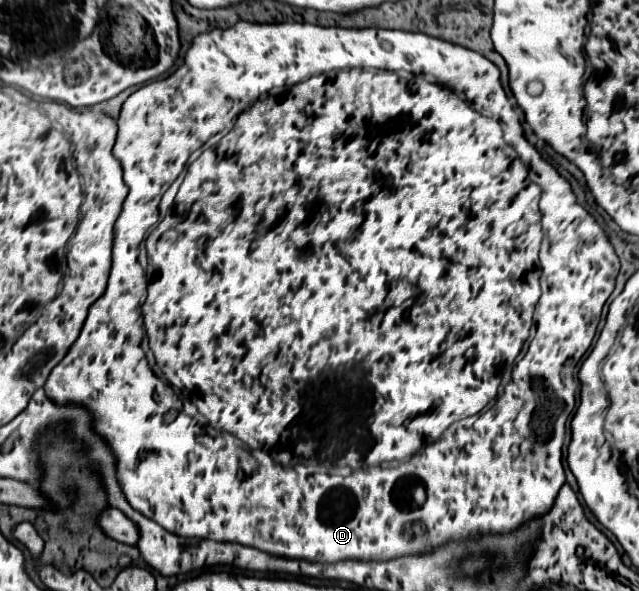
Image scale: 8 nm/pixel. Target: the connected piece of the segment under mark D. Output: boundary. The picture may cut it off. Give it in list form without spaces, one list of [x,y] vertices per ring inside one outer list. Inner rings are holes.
[[[237,22],[237,24],[235,24],[235,26],[231,26],[231,28],[225,28],[225,30],[219,30],[219,28],[215,28],[215,30],[211,30],[211,32],[205,32],[205,34],[199,34],[199,36],[195,36],[195,38],[193,38],[193,40],[191,40],[191,46],[189,46],[189,50],[187,50],[187,52],[185,52],[185,60],[183,60],[183,64],[181,64],[181,66],[179,66],[179,68],[177,68],[177,70],[175,70],[175,72],[173,72],[173,74],[171,74],[171,76],[169,76],[169,78],[165,78],[165,80],[155,80],[155,82],[149,82],[149,84],[145,84],[145,86],[141,86],[141,88],[139,88],[139,90],[135,90],[135,92],[133,92],[133,94],[131,94],[131,96],[129,96],[129,98],[127,98],[127,100],[125,100],[125,102],[123,102],[123,106],[121,106],[121,112],[119,112],[119,118],[117,118],[117,126],[119,126],[119,132],[117,132],[117,142],[115,142],[115,148],[113,148],[113,154],[115,154],[115,158],[117,158],[117,160],[119,160],[119,162],[121,162],[121,166],[123,166],[123,180],[125,180],[125,184],[127,184],[127,188],[129,188],[129,194],[127,194],[127,198],[125,198],[125,202],[123,202],[123,210],[121,210],[121,214],[119,214],[119,218],[117,218],[117,224],[115,224],[115,244],[113,244],[113,268],[111,268],[111,276],[109,276],[109,284],[107,284],[107,290],[105,290],[105,294],[103,294],[103,296],[101,296],[101,298],[99,298],[99,300],[97,300],[97,302],[93,302],[93,304],[91,304],[91,308],[89,308],[89,316],[87,316],[87,320],[85,320],[85,326],[83,326],[83,330],[81,330],[81,334],[79,334],[79,340],[77,340],[77,342],[73,342],[73,346],[71,346],[71,348],[69,348],[69,352],[67,352],[67,354],[65,354],[65,358],[63,358],[63,360],[61,360],[61,362],[59,362],[59,364],[57,364],[57,366],[55,366],[55,368],[53,368],[53,370],[51,370],[51,374],[49,374],[49,380],[47,380],[47,382],[45,382],[45,392],[47,392],[47,396],[49,396],[49,398],[51,398],[51,400],[53,400],[53,402],[55,402],[55,404],[67,404],[67,402],[75,402],[75,404],[85,404],[85,406],[87,406],[87,408],[89,408],[89,410],[91,410],[91,412],[93,412],[93,416],[95,416],[95,430],[97,430],[97,432],[99,432],[99,434],[101,434],[101,436],[105,436],[105,438],[107,438],[107,442],[109,442],[109,444],[111,444],[111,448],[113,448],[113,454],[115,454],[115,456],[117,456],[117,460],[119,460],[119,482],[121,482],[121,486],[123,486],[123,490],[125,490],[125,496],[127,496],[127,500],[129,500],[129,504],[131,504],[131,506],[133,506],[133,508],[135,508],[135,510],[139,510],[139,512],[141,512],[141,514],[145,514],[145,516],[149,516],[149,518],[151,518],[151,520],[155,520],[155,522],[157,522],[157,524],[161,524],[161,526],[163,526],[163,528],[165,528],[165,530],[169,530],[169,532],[173,532],[173,534],[179,534],[179,536],[197,536],[197,538],[209,538],[209,540],[229,540],[229,542],[239,542],[239,544],[249,544],[249,546],[251,546],[251,548],[257,548],[257,550],[263,550],[263,552],[269,552],[269,554],[275,554],[275,556],[285,556],[285,558],[305,558],[305,560],[311,560],[311,562],[329,562],[329,564],[331,564],[331,562],[339,562],[339,560],[345,560],[345,558],[355,558],[355,560],[391,560],[391,558],[397,558],[397,556],[403,556],[403,554],[413,554],[413,552],[427,552],[427,550],[431,550],[431,548],[435,548],[435,546],[439,546],[439,544],[443,544],[443,542],[447,542],[447,540],[449,540],[449,538],[455,538],[455,540],[461,540],[461,538],[467,538],[467,536],[479,536],[479,534],[485,534],[485,532],[509,532],[509,530],[513,530],[513,528],[517,528],[517,526],[519,526],[519,524],[523,524],[523,522],[525,522],[525,520],[529,520],[529,518],[533,518],[533,516],[539,516],[539,514],[545,514],[545,512],[547,512],[547,510],[549,510],[549,508],[551,508],[551,506],[553,506],[553,500],[555,500],[555,498],[557,498],[557,492],[559,492],[559,488],[561,488],[561,486],[563,486],[563,484],[565,484],[565,472],[563,472],[563,462],[561,462],[561,446],[563,446],[563,438],[565,438],[565,422],[567,422],[567,418],[569,418],[569,414],[571,414],[571,412],[573,412],[573,408],[575,408],[575,382],[573,382],[573,372],[575,372],[575,366],[577,366],[577,364],[567,364],[567,360],[573,360],[573,362],[579,362],[579,360],[581,360],[581,356],[583,356],[583,354],[585,354],[585,352],[587,352],[587,348],[589,348],[589,346],[591,346],[591,340],[593,340],[593,336],[595,336],[595,332],[597,332],[597,326],[599,326],[599,318],[601,318],[601,310],[603,310],[603,304],[605,304],[605,302],[607,302],[607,298],[609,298],[609,296],[611,296],[611,292],[613,292],[613,288],[615,288],[615,278],[617,278],[617,274],[619,274],[619,271],[620,271],[620,267],[621,267],[621,265],[620,265],[620,261],[619,261],[619,258],[617,258],[617,254],[615,254],[615,250],[613,250],[613,246],[611,246],[611,242],[609,242],[609,238],[607,238],[607,234],[605,234],[605,232],[603,232],[603,228],[601,228],[601,226],[599,226],[599,224],[597,224],[597,222],[595,222],[595,218],[593,218],[593,216],[589,216],[589,214],[587,214],[587,212],[583,212],[583,216],[581,216],[581,206],[579,206],[579,204],[577,204],[577,198],[575,198],[575,194],[573,194],[573,190],[571,190],[571,184],[569,184],[569,182],[567,182],[567,180],[565,180],[565,178],[563,178],[563,176],[561,176],[561,174],[559,174],[559,172],[557,172],[557,170],[555,170],[555,167],[554,167],[554,166],[552,166],[552,165],[551,165],[551,164],[550,164],[550,163],[549,163],[549,162],[547,162],[547,161],[546,161],[546,160],[545,160],[545,159],[544,159],[544,158],[543,158],[543,157],[542,157],[542,156],[541,156],[541,154],[540,154],[540,153],[539,153],[539,151],[538,151],[538,150],[537,150],[537,149],[536,149],[536,148],[535,148],[535,147],[534,147],[534,146],[533,146],[533,145],[532,145],[532,144],[530,144],[530,143],[529,143],[529,141],[528,141],[528,140],[527,140],[527,139],[526,139],[526,137],[525,137],[525,134],[524,134],[524,132],[523,132],[523,128],[522,128],[522,126],[521,126],[521,122],[519,122],[519,118],[518,118],[518,116],[517,116],[517,113],[516,113],[516,111],[515,111],[515,109],[514,109],[514,107],[513,107],[513,106],[511,106],[511,105],[512,105],[512,104],[511,104],[511,102],[510,102],[510,100],[509,100],[509,99],[508,99],[508,97],[507,97],[507,95],[506,95],[506,93],[505,93],[505,92],[503,92],[503,86],[501,86],[501,80],[499,80],[499,68],[497,68],[497,66],[495,66],[495,64],[493,64],[493,62],[491,62],[491,60],[487,60],[487,58],[485,58],[485,56],[481,56],[481,54],[477,54],[477,52],[473,52],[473,50],[469,50],[469,48],[463,48],[463,46],[457,46],[457,44],[451,44],[451,42],[447,42],[447,40],[439,40],[439,38],[433,38],[433,36],[425,36],[425,34],[421,34],[421,32],[403,32],[403,30],[381,30],[381,28],[361,28],[361,30],[355,30],[355,28],[323,28],[323,26],[315,26],[315,24],[307,24],[307,22],[279,22],[279,24],[251,24],[251,22]],[[219,132],[227,132],[227,134],[225,134],[225,136],[223,136],[223,138],[221,138],[221,140],[219,140],[219,142],[217,142],[217,144],[215,144],[215,146],[209,146],[209,148],[205,148],[205,150],[203,150],[203,154],[201,154],[201,156],[199,156],[199,158],[197,158],[197,166],[195,166],[195,170],[193,170],[193,162],[191,162],[191,166],[189,166],[189,168],[187,168],[187,176],[185,176],[185,180],[183,180],[183,184],[181,184],[181,188],[179,188],[179,192],[177,192],[177,196],[175,196],[175,204],[173,204],[173,208],[171,208],[171,212],[169,212],[169,214],[167,214],[167,216],[165,216],[165,220],[163,220],[163,222],[161,222],[161,224],[159,224],[159,226],[157,226],[157,228],[155,228],[155,230],[153,230],[153,232],[151,232],[151,234],[149,234],[149,238],[147,238],[147,240],[145,240],[145,246],[147,246],[147,258],[149,258],[149,262],[147,262],[147,276],[149,276],[149,284],[147,284],[147,300],[145,300],[145,302],[144,302],[144,304],[143,304],[143,305],[142,305],[142,306],[141,306],[141,298],[143,298],[143,294],[145,294],[145,272],[143,272],[143,268],[141,268],[141,264],[139,264],[139,260],[137,260],[137,256],[139,256],[139,244],[141,244],[141,242],[143,242],[143,238],[145,238],[145,232],[147,232],[147,230],[149,230],[149,226],[151,226],[151,224],[155,224],[155,220],[157,220],[157,218],[159,218],[159,200],[161,200],[161,196],[163,196],[163,194],[165,194],[165,190],[167,190],[167,188],[169,188],[169,186],[171,186],[171,182],[173,182],[173,180],[175,180],[175,178],[177,178],[177,176],[179,176],[179,174],[181,174],[181,170],[183,170],[183,166],[185,166],[185,162],[187,162],[187,158],[189,158],[189,156],[191,156],[191,152],[193,152],[193,150],[197,150],[197,148],[201,148],[201,146],[203,146],[203,144],[205,144],[205,142],[207,142],[207,140],[209,140],[209,138],[211,138],[211,136],[213,136],[213,134],[219,134]],[[526,154],[529,154],[529,158],[531,158],[531,159],[530,159],[530,160],[529,160],[529,162],[528,162],[528,164],[527,164],[527,165],[526,165],[526,167],[527,167],[527,168],[525,168],[525,162],[524,162],[524,164],[523,164],[523,162],[521,162],[521,159],[523,159],[523,158],[522,158],[522,156],[525,156],[525,155],[526,155]],[[533,320],[535,320],[535,326],[537,326],[537,328],[535,328],[535,338],[533,338],[533,340],[531,340],[531,344],[529,344],[529,348],[527,348],[527,354],[525,354],[525,358],[523,358],[523,360],[519,360],[519,362],[517,362],[517,364],[515,364],[515,368],[513,368],[513,376],[511,376],[511,382],[509,382],[509,384],[507,384],[507,386],[505,386],[505,388],[503,388],[503,394],[501,394],[501,396],[497,396],[497,390],[499,390],[499,382],[501,382],[501,370],[503,370],[503,368],[505,368],[505,366],[507,366],[507,368],[509,368],[509,364],[513,364],[513,362],[515,362],[515,358],[517,358],[517,354],[519,354],[519,352],[521,352],[521,346],[523,346],[523,342],[525,342],[525,340],[527,340],[527,336],[529,336],[529,328],[531,328],[531,324],[533,324]],[[145,332],[146,332],[146,336],[147,336],[147,337],[148,337],[148,339],[149,339],[149,344],[151,344],[151,350],[153,350],[153,354],[155,354],[155,360],[157,360],[157,364],[159,364],[159,366],[161,366],[161,370],[163,370],[163,374],[165,374],[165,378],[167,378],[167,380],[169,380],[169,382],[167,382],[167,380],[165,380],[165,378],[159,378],[159,376],[155,376],[155,374],[153,374],[153,370],[151,370],[151,368],[149,368],[149,362],[147,362],[147,356],[145,356],[145,352],[143,352],[143,348],[141,348],[141,342],[143,342],[143,334],[145,334]],[[171,384],[173,384],[173,388],[177,388],[177,392],[181,392],[181,396],[183,396],[183,398],[187,398],[187,400],[191,400],[191,402],[195,402],[195,406],[197,406],[197,408],[199,408],[199,412],[201,412],[201,414],[203,414],[203,416],[205,416],[205,418],[207,418],[207,420],[209,420],[209,424],[211,424],[211,426],[213,426],[213,428],[207,428],[207,426],[201,426],[201,424],[197,424],[197,422],[195,422],[195,420],[193,420],[193,418],[191,418],[191,416],[187,416],[187,414],[185,414],[185,412],[183,412],[183,400],[181,400],[181,398],[179,398],[179,396],[177,396],[177,394],[175,394],[175,392],[173,392],[173,388],[171,388]],[[309,410],[313,410],[313,412],[327,412],[327,414],[329,414],[329,416],[333,416],[333,418],[335,418],[335,420],[333,420],[333,432],[331,432],[331,424],[329,424],[329,426],[325,426],[325,430],[323,430],[323,428],[317,428],[317,426],[313,426],[313,424],[307,424],[307,422],[305,422],[305,420],[307,420],[307,412],[309,412]],[[319,436],[335,436],[335,438],[339,438],[339,444],[349,444],[349,446],[355,446],[355,448],[359,448],[359,450],[361,450],[361,454],[363,454],[363,458],[365,458],[365,460],[367,460],[367,458],[381,458],[381,462],[385,462],[385,464],[383,464],[383,466],[379,466],[379,464],[375,464],[375,466],[367,466],[367,464],[365,464],[365,466],[363,466],[363,468],[359,468],[359,470],[353,470],[353,472],[351,472],[351,474],[349,474],[349,476],[333,476],[333,474],[307,474],[307,476],[299,476],[299,474],[297,474],[297,472],[295,472],[295,464],[305,464],[305,462],[307,462],[307,460],[309,460],[309,458],[313,458],[313,456],[315,456],[315,454],[311,454],[311,450],[313,450],[313,448],[317,448],[317,438],[319,438]],[[251,448],[261,448],[261,450],[265,450],[265,452],[267,452],[267,454],[271,454],[271,458],[273,458],[273,462],[275,462],[275,464],[273,464],[273,468],[261,468],[261,454],[259,454],[259,452],[261,452],[261,450],[255,450],[255,452],[253,452],[253,450],[251,450]],[[391,460],[399,460],[399,462],[401,462],[401,460],[403,460],[403,462],[401,462],[401,464],[399,464],[399,466],[397,466],[397,468],[395,468],[395,466],[389,466],[389,462],[391,462]],[[415,482],[417,482],[417,484],[423,484],[423,488],[425,488],[425,494],[427,494],[427,498],[425,498],[425,502],[423,502],[423,504],[417,504],[417,502],[415,502]]]

